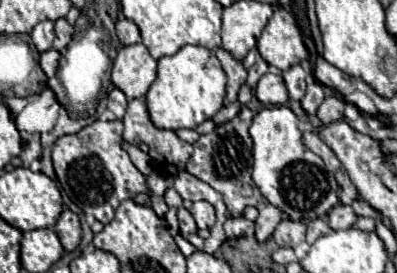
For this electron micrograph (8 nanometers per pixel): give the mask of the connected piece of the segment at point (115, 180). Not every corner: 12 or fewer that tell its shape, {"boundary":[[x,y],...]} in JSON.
{"boundary":[[120,121],[60,137],[56,177],[104,225],[146,177],[122,149]]}

